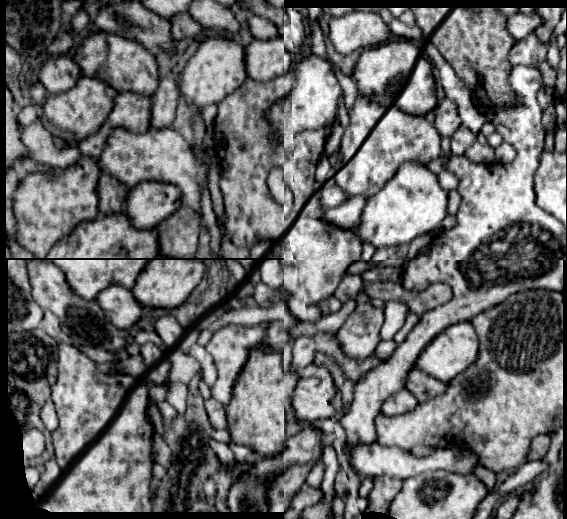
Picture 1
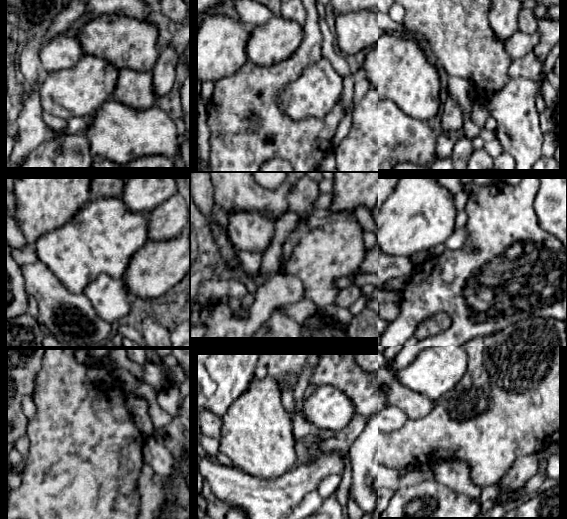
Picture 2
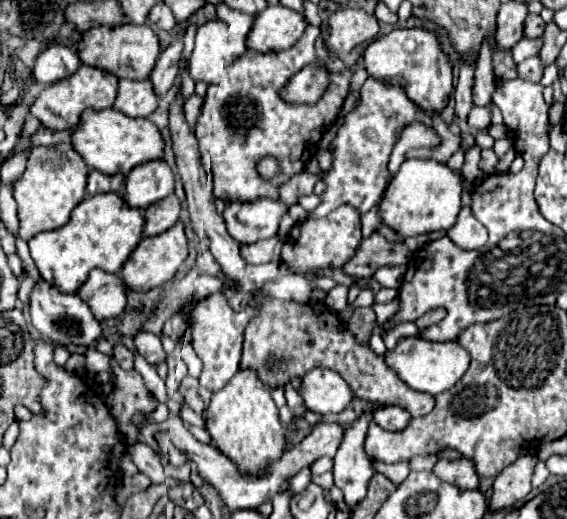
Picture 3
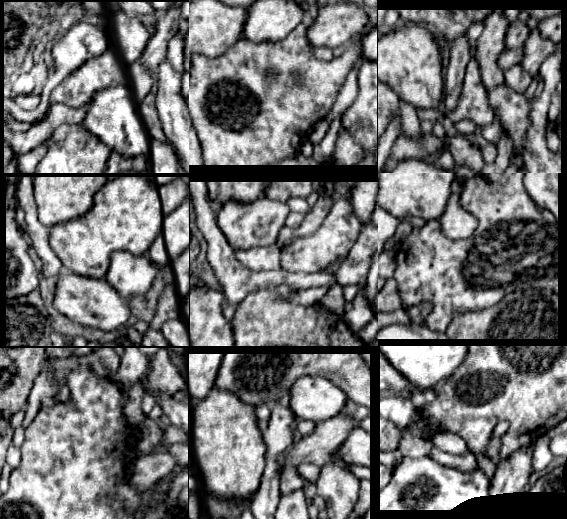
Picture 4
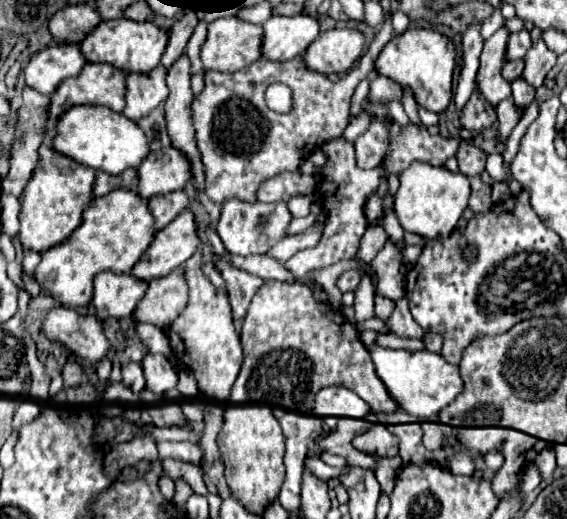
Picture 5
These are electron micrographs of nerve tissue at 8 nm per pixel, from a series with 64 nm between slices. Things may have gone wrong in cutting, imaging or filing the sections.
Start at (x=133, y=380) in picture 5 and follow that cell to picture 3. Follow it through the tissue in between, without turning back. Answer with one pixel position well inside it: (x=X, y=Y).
(x=124, y=357)

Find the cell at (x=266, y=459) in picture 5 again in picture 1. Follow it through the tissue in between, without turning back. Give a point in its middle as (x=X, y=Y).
(x=262, y=415)

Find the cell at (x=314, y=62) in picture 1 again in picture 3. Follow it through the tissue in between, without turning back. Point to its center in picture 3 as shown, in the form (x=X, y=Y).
(x=307, y=87)

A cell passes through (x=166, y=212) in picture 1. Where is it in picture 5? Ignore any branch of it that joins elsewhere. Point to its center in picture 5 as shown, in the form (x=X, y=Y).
(x=164, y=172)

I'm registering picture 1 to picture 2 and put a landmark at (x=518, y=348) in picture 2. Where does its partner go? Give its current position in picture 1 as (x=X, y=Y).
(x=525, y=328)

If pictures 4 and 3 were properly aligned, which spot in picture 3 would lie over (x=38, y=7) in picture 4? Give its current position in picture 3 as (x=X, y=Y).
(x=14, y=26)

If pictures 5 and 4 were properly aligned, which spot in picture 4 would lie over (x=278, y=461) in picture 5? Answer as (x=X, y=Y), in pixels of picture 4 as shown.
(x=252, y=475)

